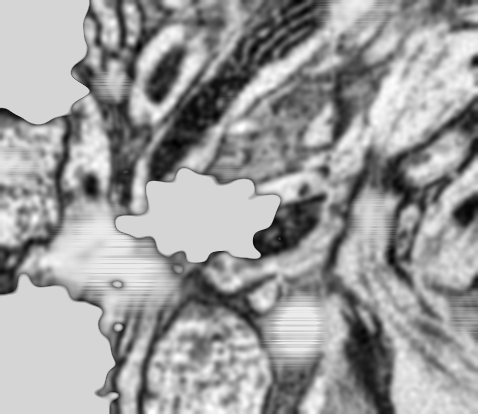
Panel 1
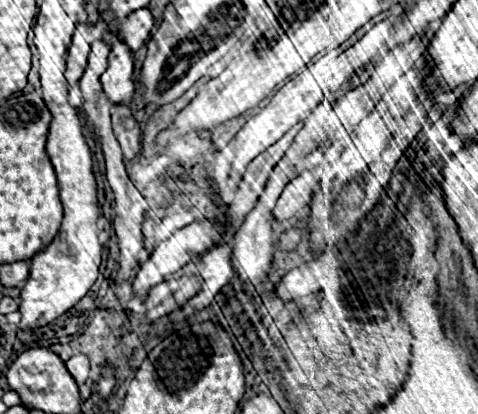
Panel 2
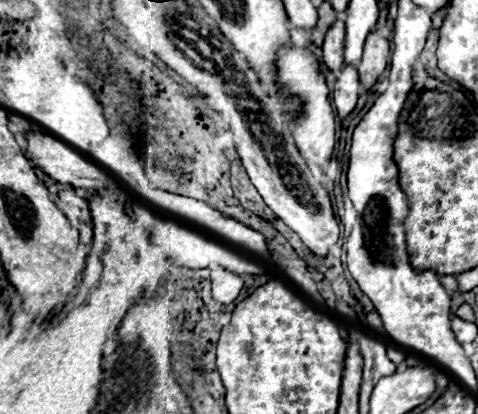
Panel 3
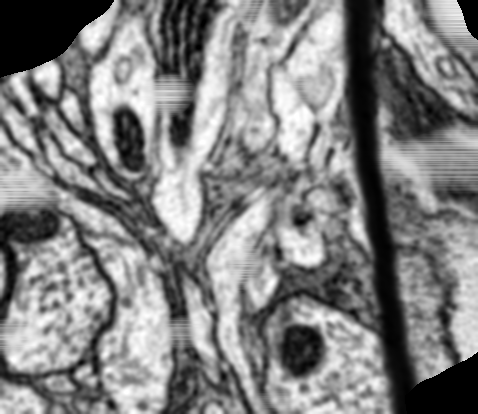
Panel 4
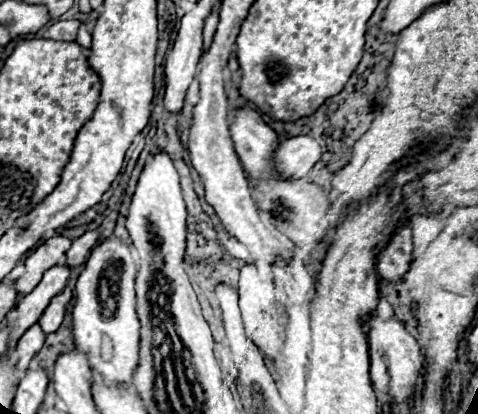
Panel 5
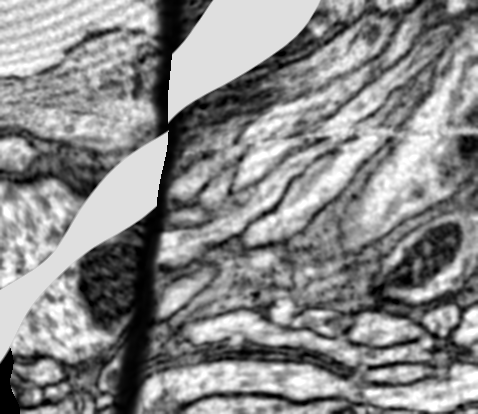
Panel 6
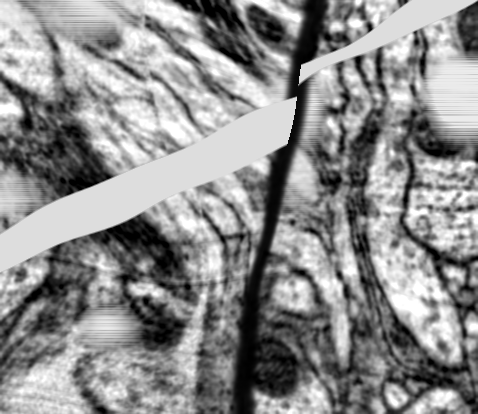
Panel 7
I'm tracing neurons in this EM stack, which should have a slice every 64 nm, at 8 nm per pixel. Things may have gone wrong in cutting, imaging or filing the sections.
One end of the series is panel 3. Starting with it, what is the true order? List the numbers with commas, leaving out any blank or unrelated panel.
3, 1, 5, 4, 7, 2, 6

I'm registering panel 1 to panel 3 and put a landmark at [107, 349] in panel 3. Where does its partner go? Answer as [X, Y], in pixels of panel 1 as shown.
[381, 359]

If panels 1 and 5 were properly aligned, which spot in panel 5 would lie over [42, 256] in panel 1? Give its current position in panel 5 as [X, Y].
[106, 57]

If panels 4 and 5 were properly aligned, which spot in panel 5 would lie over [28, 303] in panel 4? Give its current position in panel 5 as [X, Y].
[18, 101]

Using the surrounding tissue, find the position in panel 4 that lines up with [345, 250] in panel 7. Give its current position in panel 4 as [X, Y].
[187, 288]

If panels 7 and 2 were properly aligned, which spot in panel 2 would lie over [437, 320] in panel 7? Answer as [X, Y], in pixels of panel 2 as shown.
[40, 304]

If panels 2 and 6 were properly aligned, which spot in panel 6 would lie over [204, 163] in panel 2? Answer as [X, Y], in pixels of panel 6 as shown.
[292, 250]

